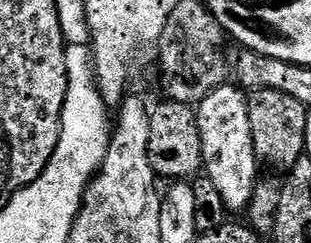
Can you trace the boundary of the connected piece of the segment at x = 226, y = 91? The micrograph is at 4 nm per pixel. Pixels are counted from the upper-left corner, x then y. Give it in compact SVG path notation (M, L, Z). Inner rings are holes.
M235 84L220 86L197 106L199 133L202 137L204 171L214 182L229 212L243 212L251 206L253 193L259 180L260 158L253 144L247 94Z

